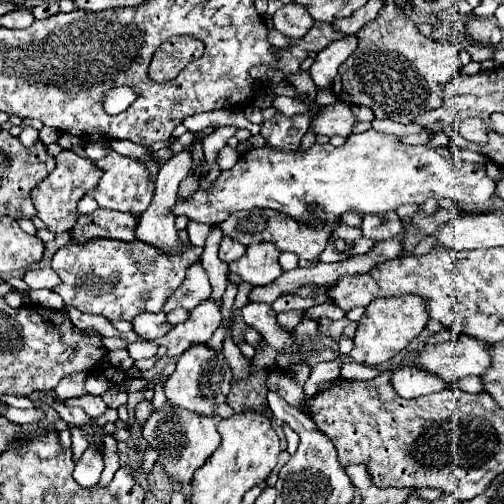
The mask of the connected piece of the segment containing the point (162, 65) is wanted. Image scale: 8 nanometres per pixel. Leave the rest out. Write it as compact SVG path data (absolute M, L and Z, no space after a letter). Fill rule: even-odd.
M170 37L170 41L162 43L160 49L154 53L150 63L150 79L156 83L174 79L190 61L198 59L204 51L204 45L194 37Z

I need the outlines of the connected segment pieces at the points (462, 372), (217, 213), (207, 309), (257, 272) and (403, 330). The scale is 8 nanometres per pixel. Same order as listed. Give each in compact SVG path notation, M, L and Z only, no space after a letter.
M458 335L456 341L430 345L418 357L418 365L430 373L440 375L442 379L454 383L468 375L482 375L490 367L490 343Z
M368 129L368 131L364 131L364 133L350 135L348 141L346 141L342 147L334 147L334 145L330 145L330 143L326 143L326 145L318 145L318 143L314 143L308 151L294 151L294 153L280 153L280 151L274 151L274 149L270 149L270 147L244 151L244 153L240 155L238 163L236 163L230 171L222 171L222 173L220 173L220 177L216 179L216 183L214 183L214 187L212 187L210 191L202 191L202 189L198 189L188 201L176 201L176 205L174 205L174 215L184 215L184 213L186 213L188 219L194 219L194 221L202 221L202 223L214 225L216 221L222 223L222 221L226 221L232 213L242 211L242 209L274 209L274 211L278 211L278 213L284 213L286 217L296 219L298 223L304 223L304 225L310 225L310 227L330 225L332 229L336 229L336 225L340 225L340 217L342 217L344 213L358 213L358 215L384 215L384 213L388 213L388 211L396 211L400 205L406 205L406 203L420 205L420 203L424 203L426 199L436 199L436 201L440 201L440 199L444 199L444 197L446 197L446 199L452 199L452 201L456 201L456 203L460 203L460 207L464 207L464 209L472 209L472 211L476 211L476 209L484 209L484 207L490 203L490 199L494 199L494 195L496 195L496 183L486 175L484 165L460 161L460 159L452 153L452 147L450 147L450 145L446 145L446 147L436 147L436 149L434 149L434 147L428 147L428 145L404 145L404 143L400 141L398 135L388 135L388 133L380 133L380 131Z
M212 299L204 301L202 305L190 311L190 317L184 323L172 327L162 337L162 345L166 347L166 357L178 359L186 349L190 349L190 345L206 343L220 323L222 315L218 305Z
M272 243L248 245L246 253L238 261L230 263L230 273L240 275L242 281L250 285L268 285L282 275L278 255L280 251Z
M402 295L392 299L374 299L366 307L366 313L358 323L358 329L354 335L354 349L350 351L350 357L362 365L380 365L392 359L402 349L406 349L408 343L414 337L418 337L420 331L426 327L426 321L428 321L428 313L422 297Z

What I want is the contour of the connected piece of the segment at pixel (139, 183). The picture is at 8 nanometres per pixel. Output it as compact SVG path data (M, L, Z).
M110 151L108 157L96 161L96 165L100 169L104 169L104 177L102 177L98 189L90 191L88 195L94 197L98 201L98 205L104 209L128 211L128 213L140 217L146 211L146 207L150 205L152 195L154 195L154 181L148 181L148 173L144 169L144 163L124 157L124 155L118 155L116 151Z

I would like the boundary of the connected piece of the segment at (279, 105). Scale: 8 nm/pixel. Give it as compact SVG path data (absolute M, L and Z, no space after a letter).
M276 97L272 101L272 107L280 113L284 113L286 117L290 115L298 115L298 111L304 111L304 105L298 101L298 99L292 99L292 97Z

